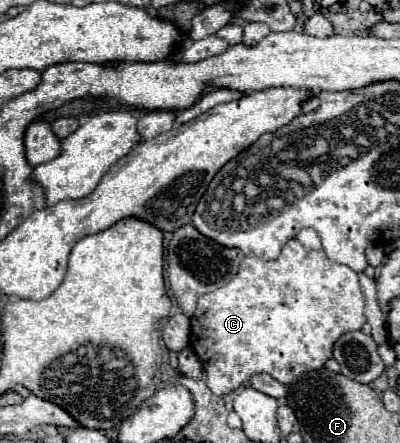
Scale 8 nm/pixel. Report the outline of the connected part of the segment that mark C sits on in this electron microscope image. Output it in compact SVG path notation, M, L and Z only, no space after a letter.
M289 240L277 260L243 258L237 276L229 284L199 298L191 318L191 346L203 364L207 386L217 396L237 390L253 374L263 372L289 386L301 374L323 368L333 356L333 344L341 334L361 330L365 324L363 306L365 298L359 288L357 272L331 262L323 250L307 250L297 240Z

